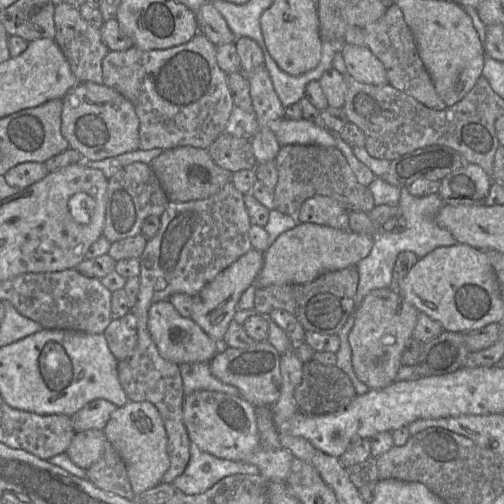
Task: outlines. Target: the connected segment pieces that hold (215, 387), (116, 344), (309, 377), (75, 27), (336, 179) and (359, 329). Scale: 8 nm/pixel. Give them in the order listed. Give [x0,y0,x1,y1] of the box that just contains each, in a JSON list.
[[178,363,239,395],[104,312,137,362],[294,359,358,416],[54,2,109,84],[273,144,375,216],[348,288,419,389]]

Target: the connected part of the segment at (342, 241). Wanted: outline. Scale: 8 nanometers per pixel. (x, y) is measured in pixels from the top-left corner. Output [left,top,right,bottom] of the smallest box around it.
[254,223,374,285]

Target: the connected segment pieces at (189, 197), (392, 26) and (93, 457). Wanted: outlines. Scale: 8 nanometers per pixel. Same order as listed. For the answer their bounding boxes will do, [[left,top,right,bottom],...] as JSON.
[[150,146,232,202],[363,3,447,110],[65,430,106,470]]

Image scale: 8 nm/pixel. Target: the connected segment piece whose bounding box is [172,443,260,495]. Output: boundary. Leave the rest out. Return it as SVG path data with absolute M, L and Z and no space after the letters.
M190 443L188 465L172 484L186 495L196 495L206 492L224 477L235 474L259 475L260 471L252 464L217 458Z

